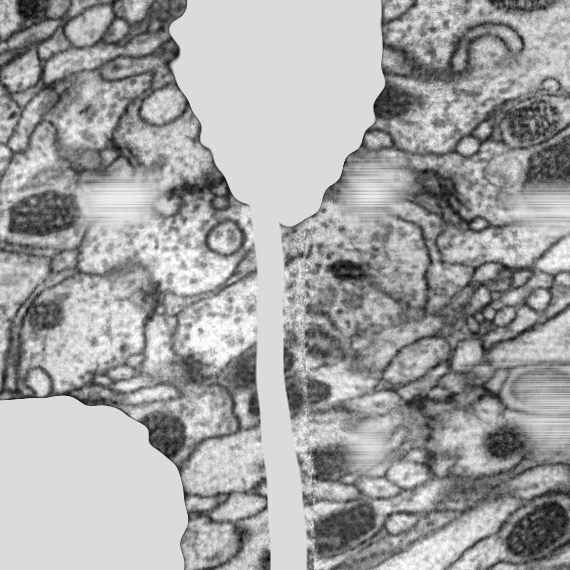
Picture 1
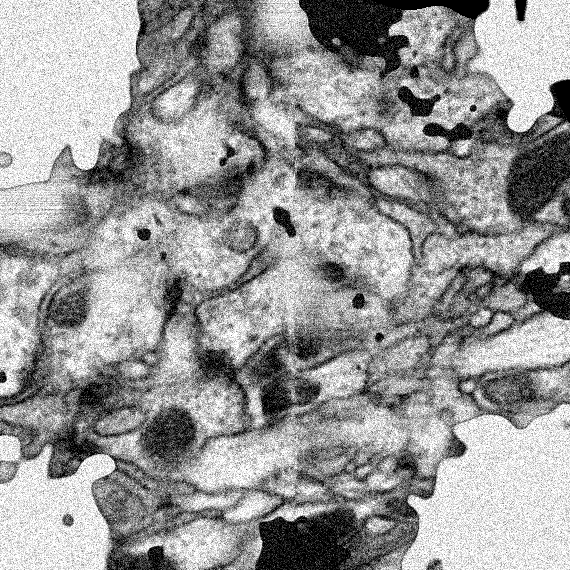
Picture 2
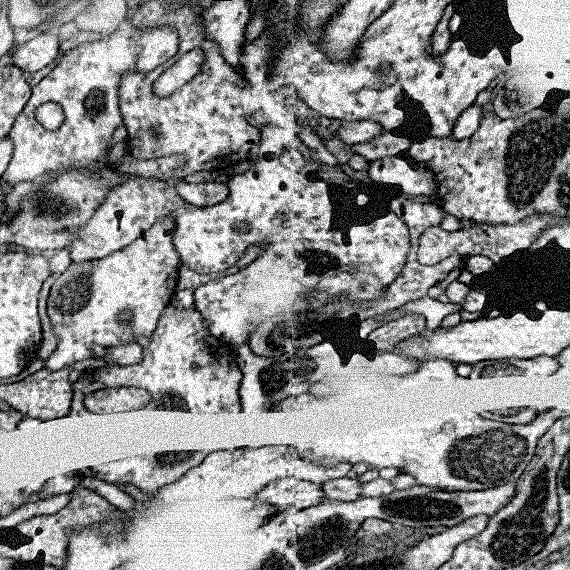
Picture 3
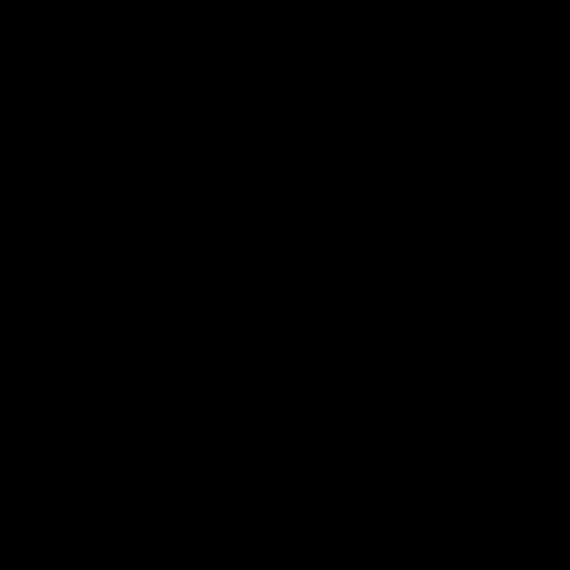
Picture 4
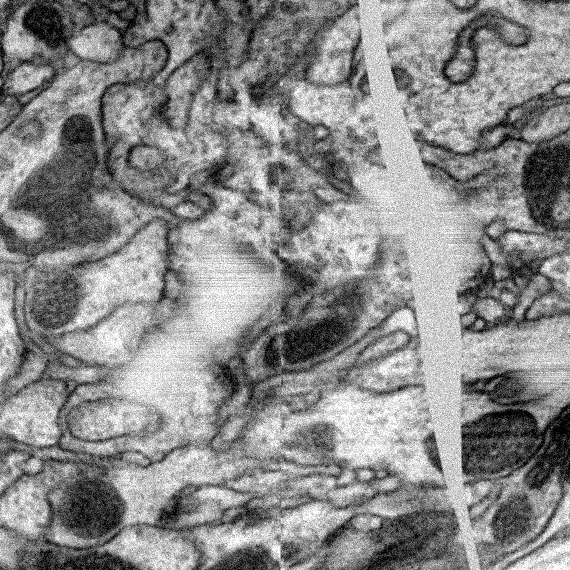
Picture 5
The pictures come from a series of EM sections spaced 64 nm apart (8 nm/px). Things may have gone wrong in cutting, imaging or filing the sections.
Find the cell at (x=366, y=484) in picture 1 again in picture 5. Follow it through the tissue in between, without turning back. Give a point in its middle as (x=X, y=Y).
(x=301, y=485)

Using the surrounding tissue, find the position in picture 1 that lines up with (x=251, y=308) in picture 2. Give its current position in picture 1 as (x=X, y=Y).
(x=236, y=310)

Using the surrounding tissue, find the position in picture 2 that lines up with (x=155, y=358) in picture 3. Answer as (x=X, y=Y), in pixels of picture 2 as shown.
(x=157, y=374)

